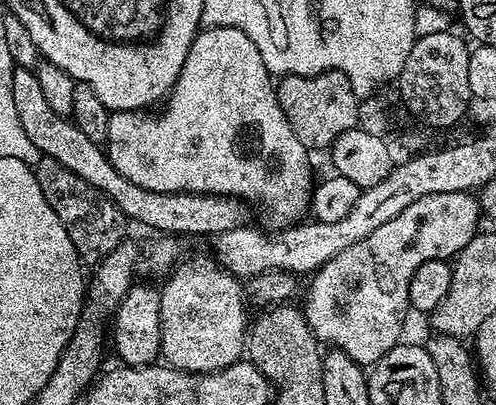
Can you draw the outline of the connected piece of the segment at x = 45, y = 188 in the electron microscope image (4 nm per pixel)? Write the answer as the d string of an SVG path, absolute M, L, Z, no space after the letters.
M41 157L34 169L38 188L42 188L42 196L46 196L46 204L54 208L54 216L62 220L62 228L66 228L66 236L70 236L70 244L74 244L81 263L98 263L125 241L124 214L107 196L98 192L98 188L86 184L82 176L74 176L70 168L62 168L62 164L58 164L58 160L53 158Z

